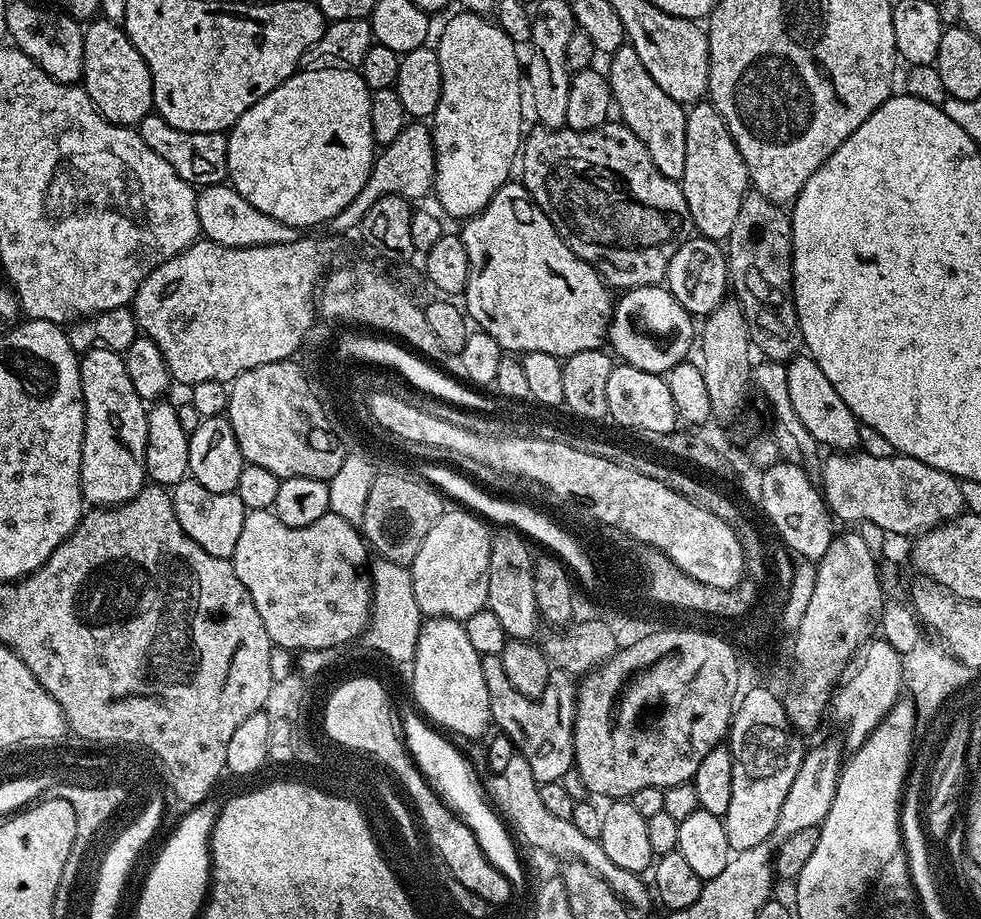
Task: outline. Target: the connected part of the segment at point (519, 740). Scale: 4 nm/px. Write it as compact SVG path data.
M499 656L483 657L482 674L486 678L486 690L490 694L495 727L500 727L516 743L515 751L530 764L533 776L540 785L560 781L562 774L574 766L572 727L576 713L577 681L569 673L553 667L546 682L546 690L542 690L537 700L531 700L526 698L526 694L518 694L518 690L510 686Z

